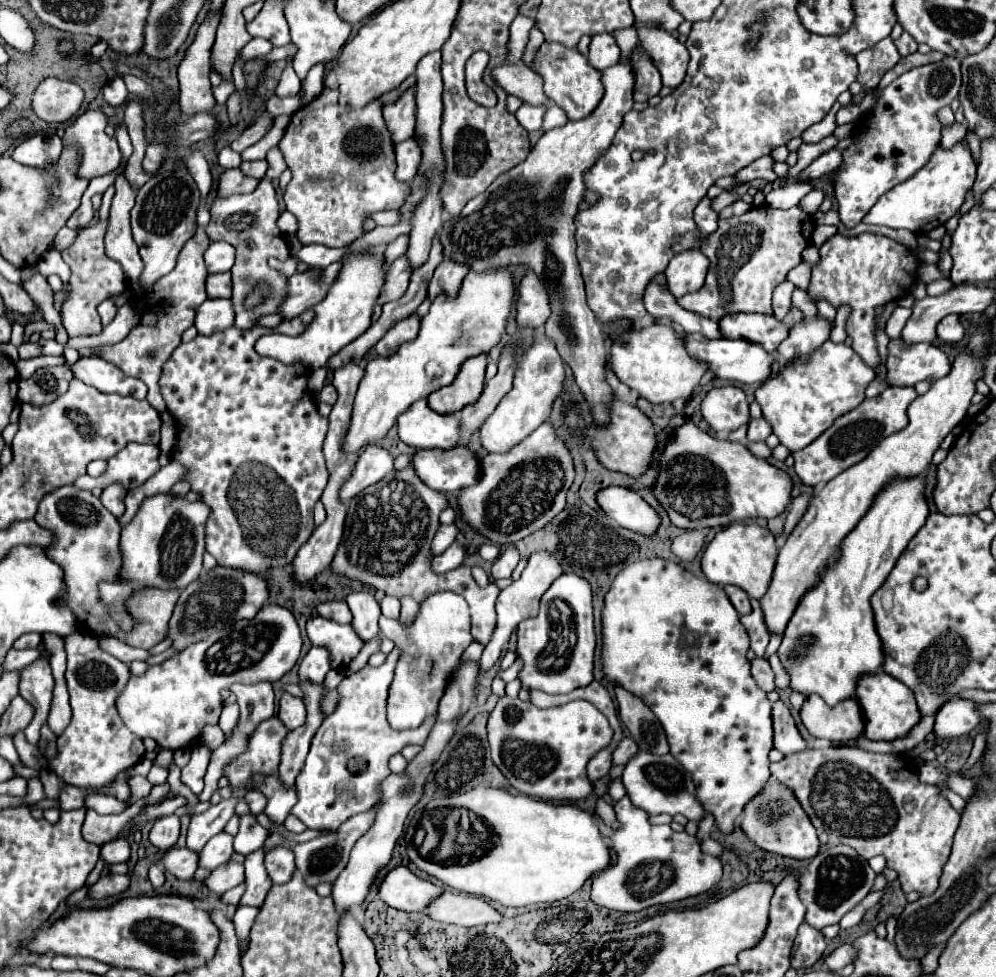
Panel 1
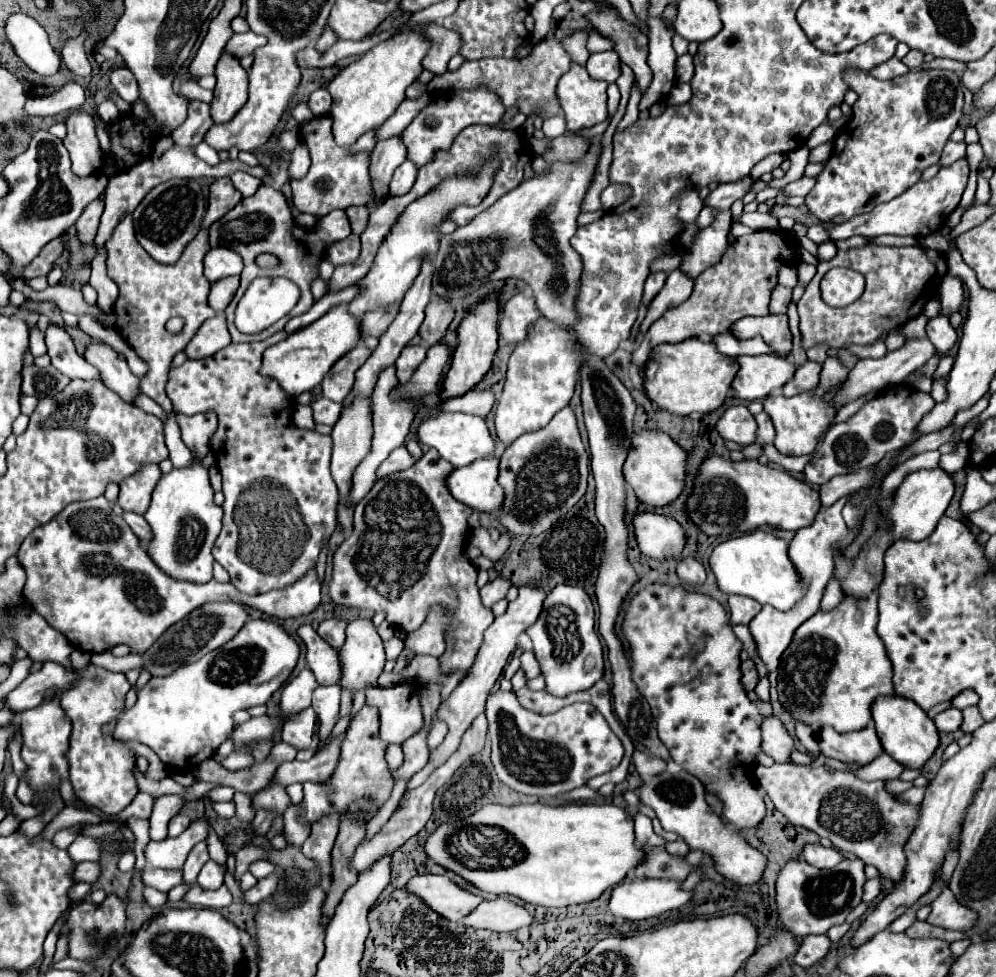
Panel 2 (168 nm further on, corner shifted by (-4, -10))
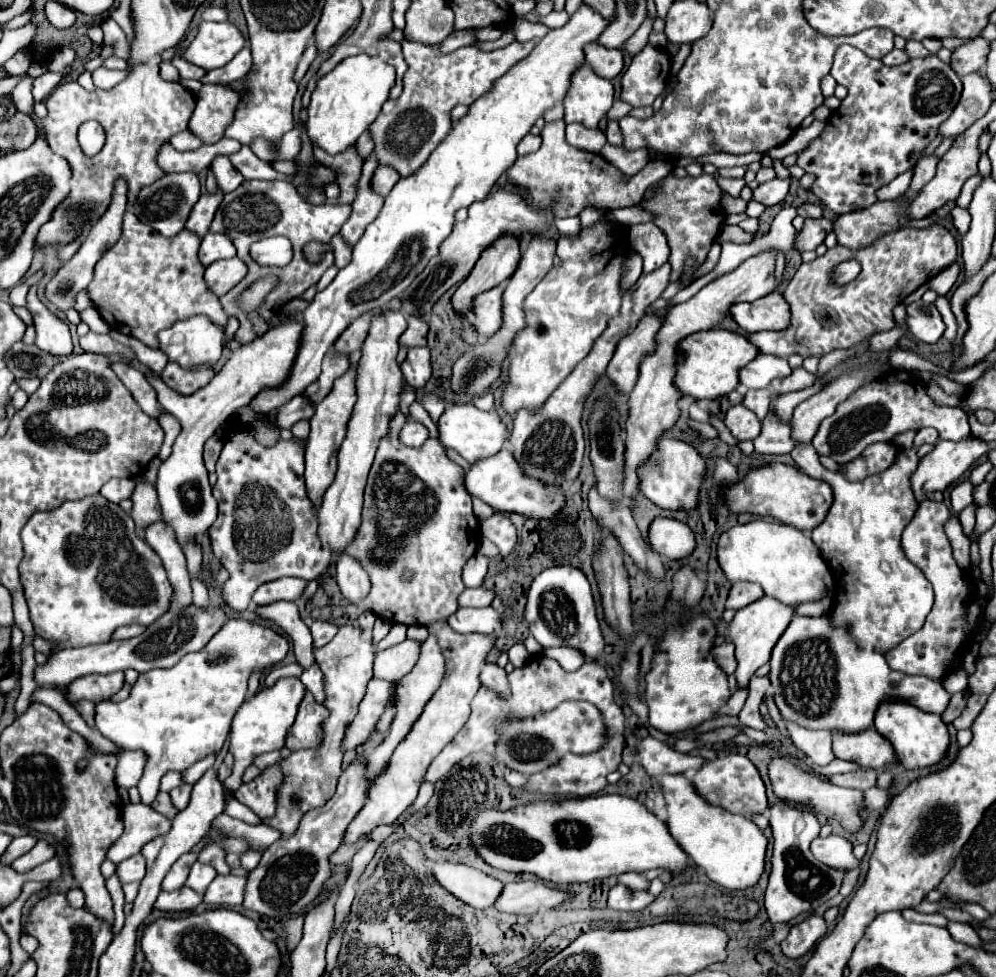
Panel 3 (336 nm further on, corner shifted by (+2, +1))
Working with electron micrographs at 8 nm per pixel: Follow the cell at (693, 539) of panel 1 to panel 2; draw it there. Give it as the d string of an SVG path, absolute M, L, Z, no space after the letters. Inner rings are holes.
M692 557L678 561L676 573L678 573L678 577L680 577L684 583L704 583L704 581L706 581L706 571L704 571L704 567L702 567L696 559L692 559Z

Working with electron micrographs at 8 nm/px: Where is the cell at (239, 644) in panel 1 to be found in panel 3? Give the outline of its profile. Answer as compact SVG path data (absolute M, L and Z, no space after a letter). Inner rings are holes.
M230 618L202 650L186 654L174 668L156 668L140 674L126 700L96 706L96 726L102 736L120 744L124 750L140 748L148 754L146 772L137 785L144 804L154 802L160 778L168 770L182 772L208 752L222 748L230 732L230 722L246 700L250 674L284 660L288 648L288 640L272 628L244 618Z

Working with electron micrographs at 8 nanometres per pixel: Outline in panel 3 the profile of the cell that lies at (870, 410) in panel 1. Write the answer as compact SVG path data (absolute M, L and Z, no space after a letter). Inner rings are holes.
M892 370L888 376L874 380L870 386L858 388L836 408L832 416L824 418L816 436L812 438L812 444L820 456L830 456L838 464L846 464L858 458L866 446L874 442L890 442L896 434L906 430L920 430L924 426L936 428L942 440L960 442L970 436L968 414L962 408L936 406L934 400L926 394L924 382L912 380L912 376L904 370Z

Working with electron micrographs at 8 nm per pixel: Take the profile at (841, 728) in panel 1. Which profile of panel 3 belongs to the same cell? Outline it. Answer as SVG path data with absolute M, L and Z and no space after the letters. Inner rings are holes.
M874 726L862 732L832 732L832 746L836 758L852 760L868 768L882 768L896 760L892 744Z

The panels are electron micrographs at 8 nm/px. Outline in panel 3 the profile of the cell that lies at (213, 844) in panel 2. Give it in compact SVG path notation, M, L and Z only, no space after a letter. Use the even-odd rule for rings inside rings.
M217 875L204 894L204 902L210 906L240 908L244 902L248 876Z

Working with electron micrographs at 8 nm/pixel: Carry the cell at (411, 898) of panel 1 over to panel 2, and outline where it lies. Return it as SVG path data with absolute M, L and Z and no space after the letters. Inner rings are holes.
M418 875L408 881L408 891L416 893L428 907L450 921L460 921L470 915L484 899L462 889L446 875Z

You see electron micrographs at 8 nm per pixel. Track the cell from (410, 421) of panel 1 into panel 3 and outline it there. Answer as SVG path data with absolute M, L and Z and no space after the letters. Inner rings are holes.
M470 404L448 406L438 420L438 432L440 432L440 442L446 448L456 450L468 462L474 462L474 460L486 458L490 454L496 454L506 442L506 426L500 422L498 414L494 410L482 412L482 410L478 410Z

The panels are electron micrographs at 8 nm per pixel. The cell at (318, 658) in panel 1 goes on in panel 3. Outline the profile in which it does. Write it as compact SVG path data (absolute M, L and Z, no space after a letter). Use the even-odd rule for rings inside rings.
M296 676L280 678L280 680L276 680L276 684L272 688L260 690L254 698L246 700L240 706L240 710L236 712L236 716L232 720L232 730L230 730L230 750L228 752L234 756L234 770L228 776L228 780L224 782L226 790L236 792L240 788L242 772L252 764L252 758L256 754L280 750L284 746L286 732L294 724L296 710L298 710L298 704L302 702L304 694L306 694L306 688L300 682L300 678L296 678Z

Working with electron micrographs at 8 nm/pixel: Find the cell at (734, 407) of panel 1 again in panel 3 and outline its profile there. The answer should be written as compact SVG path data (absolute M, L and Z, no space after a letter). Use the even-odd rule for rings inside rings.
M742 404L728 408L724 424L738 440L754 440L760 434L760 420L754 416L754 412L746 410L746 406Z

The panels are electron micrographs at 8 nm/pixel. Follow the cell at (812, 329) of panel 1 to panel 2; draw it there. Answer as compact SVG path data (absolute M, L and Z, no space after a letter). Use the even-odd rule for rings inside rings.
M806 361L802 367L796 369L794 379L788 381L782 387L782 395L784 397L792 397L798 393L806 393L806 391L814 391L818 385L818 375L820 375L820 365L814 361Z

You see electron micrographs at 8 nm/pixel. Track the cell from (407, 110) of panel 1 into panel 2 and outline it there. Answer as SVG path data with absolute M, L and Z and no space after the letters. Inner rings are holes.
M400 137L376 143L370 155L370 175L372 175L372 187L376 187L376 199L386 197L392 173L404 161L406 161L406 147L402 145Z

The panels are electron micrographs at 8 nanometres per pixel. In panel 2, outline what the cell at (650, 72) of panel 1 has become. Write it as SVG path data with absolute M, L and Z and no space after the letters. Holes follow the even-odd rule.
M616 7L612 11L592 11L588 21L602 37L614 43L614 51L620 55L622 63L634 71L640 91L646 91L652 81L652 71L646 63L648 35L642 33L636 25L624 21Z

